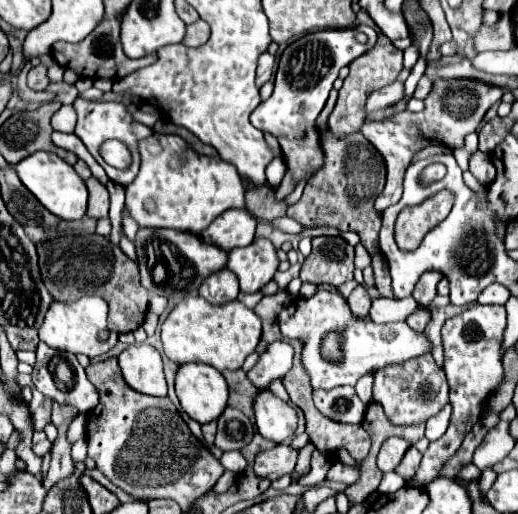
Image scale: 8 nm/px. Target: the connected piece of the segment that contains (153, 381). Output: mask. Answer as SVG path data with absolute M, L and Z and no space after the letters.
M133 344L117 358L121 376L129 388L149 396L167 396L161 354L149 344Z

